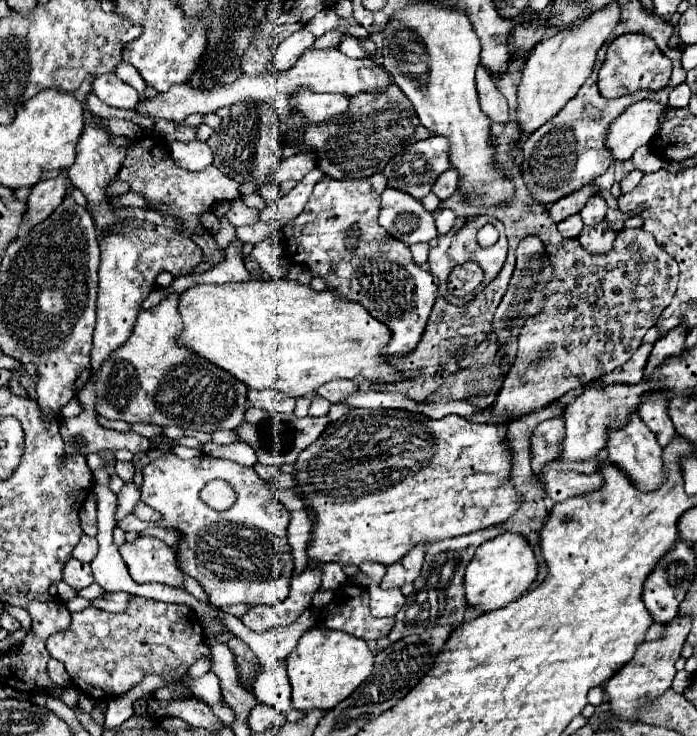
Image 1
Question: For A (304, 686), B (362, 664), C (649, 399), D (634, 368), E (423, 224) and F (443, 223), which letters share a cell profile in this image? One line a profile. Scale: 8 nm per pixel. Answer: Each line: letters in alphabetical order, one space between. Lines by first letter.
A B
C
D
E
F

